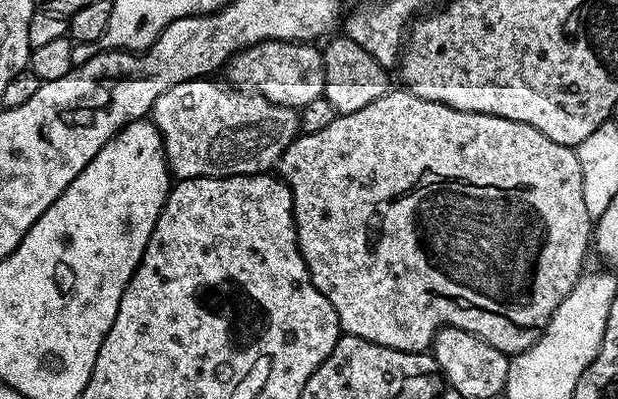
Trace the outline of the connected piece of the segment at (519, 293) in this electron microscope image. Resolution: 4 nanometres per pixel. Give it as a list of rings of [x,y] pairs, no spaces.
[[[408,89],[400,90],[389,90],[379,97],[379,101],[371,101],[371,105],[355,109],[355,113],[338,115],[331,125],[319,129],[319,133],[298,134],[277,163],[280,178],[291,189],[297,244],[311,281],[315,289],[331,301],[344,334],[363,337],[363,341],[371,341],[375,345],[387,345],[387,349],[425,353],[432,348],[433,338],[442,327],[458,327],[499,349],[504,355],[512,357],[526,351],[539,341],[555,309],[563,305],[563,297],[571,293],[581,278],[585,254],[591,251],[595,219],[587,213],[587,205],[583,201],[583,169],[579,169],[576,150],[559,145],[559,141],[551,141],[547,133],[539,133],[539,129],[531,125],[487,113],[460,111],[439,101],[415,97],[415,93]]]

